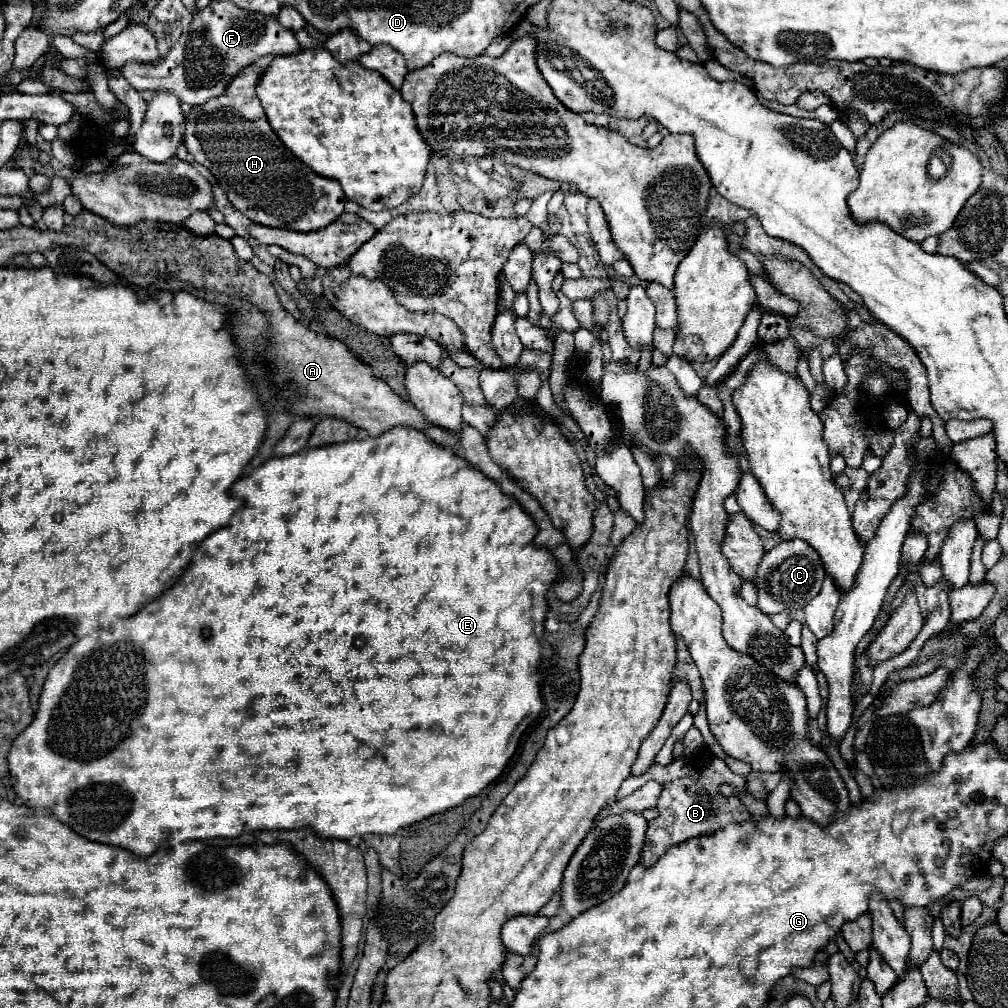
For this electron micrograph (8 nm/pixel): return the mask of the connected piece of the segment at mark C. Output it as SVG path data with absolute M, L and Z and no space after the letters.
M789 540L777 544L763 556L763 562L757 568L759 610L765 614L777 614L805 608L807 602L819 594L825 574L827 572L819 554L803 540Z

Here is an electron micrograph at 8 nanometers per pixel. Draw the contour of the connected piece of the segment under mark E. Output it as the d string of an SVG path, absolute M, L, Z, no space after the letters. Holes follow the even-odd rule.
M399 426L399 428L391 428L391 430L389 430L389 432L383 432L383 434L381 434L381 436L377 436L377 438L365 438L365 440L351 440L351 442L339 442L339 444L331 444L331 446L319 446L319 448L309 448L309 450L305 450L305 452L299 452L299 454L291 454L291 456L281 456L281 458L271 458L271 460L267 460L267 462L265 462L265 464L263 464L263 466L259 466L259 468L255 468L255 470L253 470L253 472L251 472L251 474L249 474L249 476L243 476L243 478L241 478L241 480L239 480L239 482L237 482L237 484L235 484L235 486L233 486L233 496L239 496L239 498L241 498L241 500L243 500L243 506L241 506L241 508L239 508L239 510L237 510L237 512L235 512L235 514L233 514L233 522L231 522L231 524L229 524L229 526L225 526L225 528L219 528L219 530L217 530L217 532L213 532L213 534L209 534L209 536L207 536L207 538L205 538L205 540L203 540L203 542L201 542L201 544L199 544L199 546L197 546L197 550L195 550L195 554L193 554L193 566L191 566L191 570L193 570L193 574L195 574L195 578L191 578L191 580L187 580L187 582L185 582L185 580L181 580L181 582L179 582L179 584L175 584L175 586L173 586L173 588L169 588L169 590L167 590L167 592L165 592L165 594L161 594L161 598L159 598L159 600L155 600L155 602L151 602L151 604L147 604L147 606L145 606L145 608L143 608L143 610L141 610L141 612L137 612L137 614L135 614L135 616L131 616L131 618L125 618L125 620L123 620L123 622L121 622L121 624L117 624L117 626L115 626L115 628L113 628L113 630L99 630L99 638L95 638L95 636L93 636L93 638L91 638L91 636L87 636L87 638L81 638L81 640L77 640L77 642L75 642L75 644L73 644L73 646L71 646L71 648L69 648L69 650L67 650L67 654L65 654L65 656L63 656L63 658L61 658L61 660L59 660L59 662L57 662L57 666L55 666L55 668L53 668L53 670L51 670L51 672L49 672L49 678L47 678L47 682L45 682L45 686L43 686L43 692L41 692L41 698L39 698L39 710L37 710L37 714L35 714L35 720L33 720L33 722L31 722L31 726L29 726L29 728L27 728L27 730L23 730L23 732L21 732L21 734L19 734L19 736L17 736L17 740L15 740L15 742L13 742L13 748L11 748L11 752L9 752L9 758L7 758L7 760L9 760L9 774L11 774L11 778L13 778L13 790L15 790L15 792L17 792L17 796L19 796L19 798L21 798L21 800L23 800L23 804L25 804L25 806L27 806L27 808L31 808L31 810L33 810L33 812L35 812L35 814L41 814L41 812L43 812L43 814L49 814L49 810L51 810L51 814L53 814L53 816L55 816L55 818L57 818L57 820L61 820L61 822L63 822L63 824L67 824L67 826L69 826L69 828L73 828L73 830L75 830L75 832L77 832L77 834L81 834L81 836L83 836L83 838L87 838L87 840L93 840L93 842L103 842L103 844L111 844L111 846L119 846L119 848L125 848L125 850L131 850L131 852L133 852L133 854L137 854L137 856L151 856L151 854L153 854L153 852L155 852L155 850L157 850L157 848L161 848L161 846L163 846L163 844L167 844L167 842L171 842L171 840L177 840L177 842L187 842L187 840L207 840L207 838L235 838L235 836L239 836L239 834L243 834L243 832L255 832L255 830L295 830L295 828L307 828L307 826L309 826L309 828L313 828L313 830L315 830L315 832L317 832L317 834L319 834L319 836L323 836L323 838L339 838L339 840L349 840L349 838L353 838L353 836L365 836L365 834L393 834L393 832L395 832L395 830L399 830L399 828L405 828L405 826L411 826L411 824L415 824L415 822L419 822L419 820L425 820L425 818L429 818L429 816L431 816L431 814L437 814L437 812L443 812L443 810L449 810L449 808L455 808L455 806L459 806L459 804L463 804L463 802L465 802L465 800L467 800L467 798L471 798L471 796L477 796L477 794L479 794L479 792L481 792L481 790L483 790L483 788L485 788L485 786L489 786L489 784L491 784L491 782L493 782L493 780L497 780L497 778L499 778L499 776L501 776L501 772L503 772L503 770L505 770L505 766L507 766L507 764L509 764L509 760L511 760L511 758L513 758L513 754L515 754L515 750L517 750L517 746L519 746L519 740L521 740L521 736L523 736L523 732L525 732L525 730L527 730L527 728L529 728L529 726L531 726L531 722L535 722L535 720L537 720L537 718L539 718L539 716L541 716L541 712L543 712L543 700L541 700L541 680L539 680L539 676L537 676L537 668L539 668L539 664L541 664L541 660L543 660L543 656L547 656L547 654L549 654L549 656L551 656L551 646L549 646L549 644L547 644L547 642L545 642L545 640L543 640L543 634L545 634L545 626L543 626L543 622L545 622L545 616L547 616L547 608L549 608L549 606L547 606L547 592L549 592L549 588L551 588L551 586L553 586L553 584L555 584L555 582L559 582L559 580L561 580L561 572L559 572L559 566L557 566L557 560L555 560L555 556L551 556L551 552L547 552L547 548L535 548L535 542L533 542L533 540L535 540L535 532L537 532L537 528L535 528L535 522L533 522L533 520L531 520L531 516L527 516L527 512L523 512L523 508L519 508L519 502L517 502L517 500L511 500L511 496L507 496L507 494L503 494L503 490L501 490L501 488L499 488L499 484L495 484L495 482L493 482L493 480L491 480L491 478L487 478L487 476L483 476L483 474L481 474L481 472L479 472L479 470L475 470L475 468L471 468L471 464L467 464L467 460L464 460L464 459L462 459L462 458L460 458L460 457L458 457L458 456L456 456L456 455L455 455L455 454L454 454L454 453L452 453L452 452L451 452L451 451L450 451L450 450L449 450L449 449L447 449L447 448L444 448L444 447L441 447L441 446L439 446L439 444L435 444L435 442L433 442L433 440L427 440L427 436L423 436L423 432L419 432L419 430L415 430L415 428L407 428L407 426ZM507 608L509 608L509 610L511 610L511 612L521 612L521 616L501 616L501 618L499 618L499 614L501 614L501 612L503 612L503 610L507 610Z

